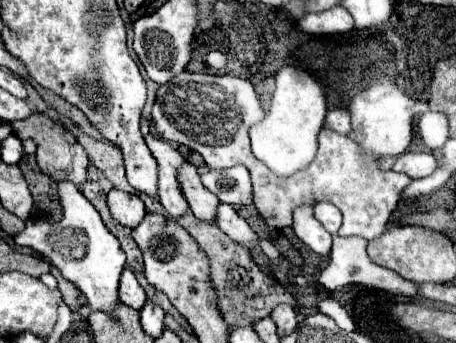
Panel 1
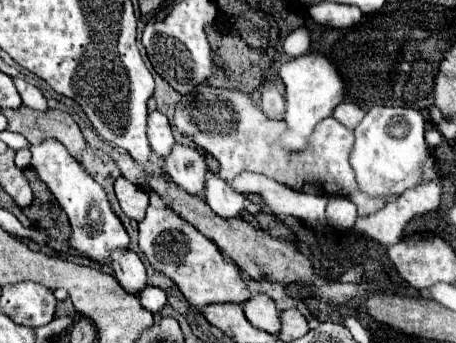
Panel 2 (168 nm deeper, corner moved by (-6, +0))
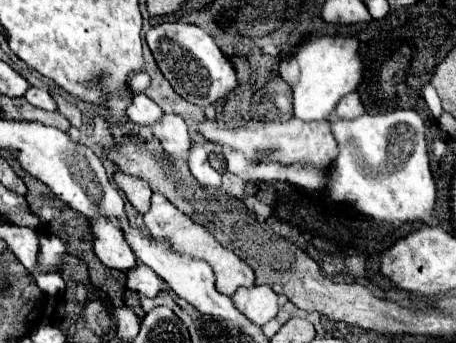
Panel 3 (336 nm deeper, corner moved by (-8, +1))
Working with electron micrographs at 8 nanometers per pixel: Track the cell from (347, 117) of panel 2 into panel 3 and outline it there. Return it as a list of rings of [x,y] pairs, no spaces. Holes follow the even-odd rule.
[[[354,91],[354,93],[350,93],[348,97],[340,99],[340,103],[336,105],[336,111],[334,111],[334,113],[336,113],[338,117],[342,117],[342,119],[354,119],[354,117],[362,115],[362,113],[364,113],[364,107],[362,107],[362,101],[360,101],[358,93]]]

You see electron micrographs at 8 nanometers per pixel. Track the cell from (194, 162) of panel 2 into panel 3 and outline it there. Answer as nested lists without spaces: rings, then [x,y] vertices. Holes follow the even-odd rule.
[[[164,113],[162,119],[152,127],[152,133],[160,139],[164,151],[172,157],[188,157],[190,149],[190,135],[184,119],[176,113]]]

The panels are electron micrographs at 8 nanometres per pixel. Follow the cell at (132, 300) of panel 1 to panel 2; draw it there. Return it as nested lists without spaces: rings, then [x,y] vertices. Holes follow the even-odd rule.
[[[132,250],[114,252],[112,268],[114,268],[114,276],[118,278],[122,288],[128,294],[140,296],[142,288],[146,288],[146,268],[144,268],[142,260],[138,258],[138,254],[134,254]]]

